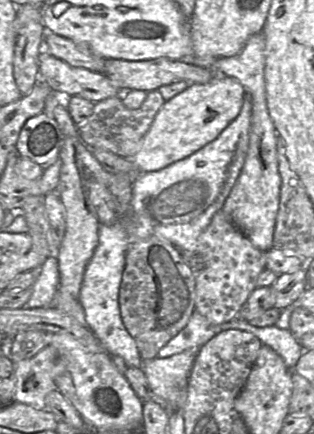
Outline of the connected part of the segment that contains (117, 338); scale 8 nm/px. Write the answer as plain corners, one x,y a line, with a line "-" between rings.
245,94
239,114
216,139
184,159
157,171
140,173
135,178
132,185
130,216
126,222
118,220
112,225
100,224
99,243
85,269
79,301
84,308
86,321
92,333
109,355
121,357
127,367
142,368
143,362
135,340
122,322
119,306
119,289
128,247
135,240
156,236
170,241
179,250
197,251
199,235
210,224
214,214
222,208
241,173
249,147
251,115
252,103
250,97

